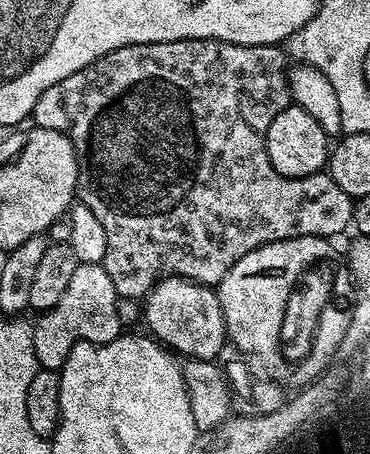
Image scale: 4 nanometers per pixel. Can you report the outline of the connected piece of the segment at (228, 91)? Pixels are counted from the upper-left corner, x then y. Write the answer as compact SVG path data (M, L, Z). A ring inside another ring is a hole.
M181 39L180 41L168 41L167 43L137 43L136 45L121 47L104 57L100 57L96 61L92 61L84 69L72 73L72 77L64 77L64 81L56 81L56 85L52 85L52 89L44 89L44 93L40 93L40 101L36 101L36 105L34 106L33 122L44 129L52 129L53 131L64 133L72 141L74 152L78 154L78 190L76 195L84 206L92 209L92 213L96 213L96 218L99 219L100 225L104 225L104 237L108 237L108 249L104 253L101 265L108 273L108 277L112 277L112 285L116 289L119 300L141 300L160 280L166 279L169 275L178 275L181 279L191 279L194 283L217 285L224 277L224 273L228 273L228 269L232 269L232 265L236 265L236 261L240 261L240 257L244 257L264 245L275 243L281 239L294 239L298 235L309 235L312 231L331 231L334 236L334 227L340 227L346 231L347 229L344 228L342 223L348 227L351 226L351 223L346 219L298 219L298 207L290 207L290 187L278 187L278 179L282 175L276 173L276 169L270 171L270 167L266 167L266 158L268 155L262 155L262 131L268 133L268 125L272 125L274 118L283 109L291 106L292 103L290 98L288 62L286 63L286 55L281 51L282 49L278 45L271 45L269 47L245 47L244 45L236 45L235 43L225 43L219 39Z

